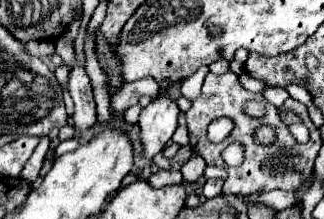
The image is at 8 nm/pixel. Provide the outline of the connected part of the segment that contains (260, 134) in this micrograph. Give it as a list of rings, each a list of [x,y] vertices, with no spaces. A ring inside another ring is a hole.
[[[258,127],[254,133],[254,139],[260,145],[272,145],[276,141],[276,131],[272,127]]]

